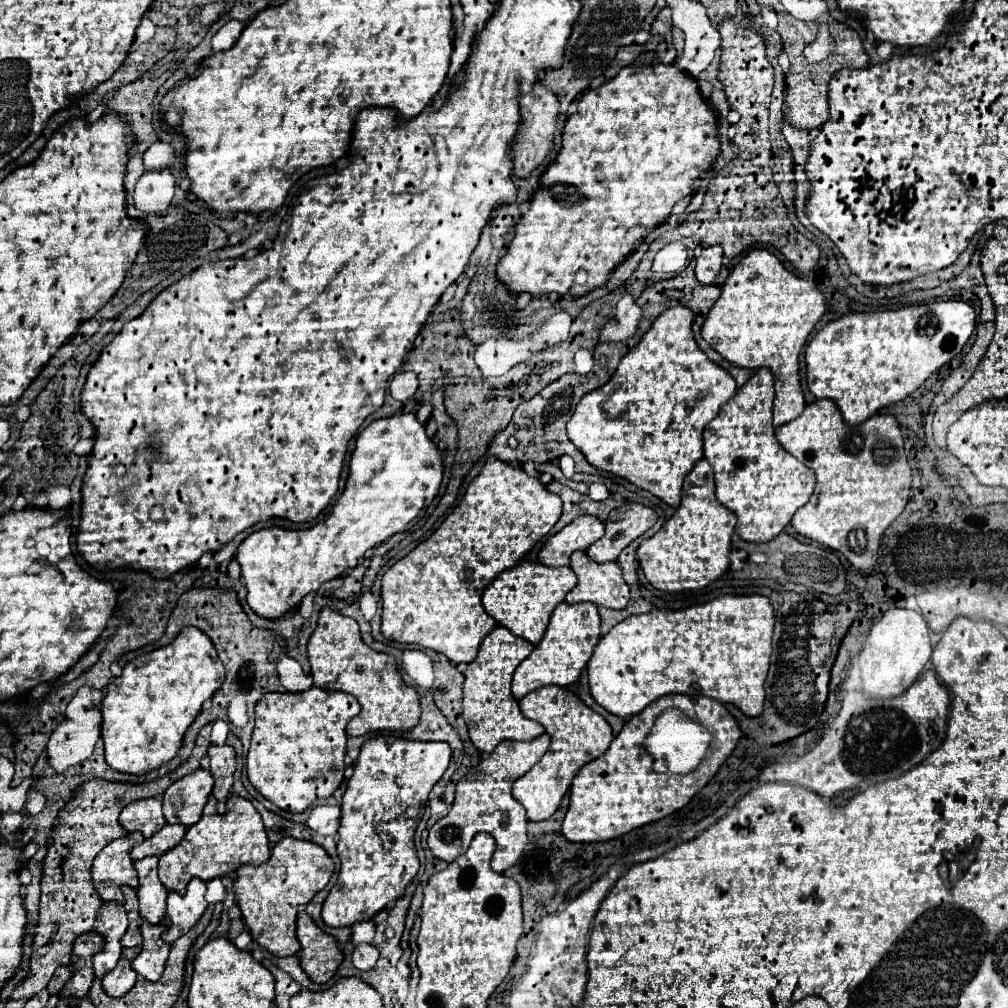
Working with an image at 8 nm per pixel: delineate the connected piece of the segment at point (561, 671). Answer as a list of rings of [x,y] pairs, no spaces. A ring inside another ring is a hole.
[[[559,603],[551,613],[551,621],[543,635],[543,641],[535,645],[533,653],[517,667],[513,675],[513,697],[523,699],[527,693],[535,691],[543,685],[559,685],[567,687],[577,681],[587,661],[593,655],[593,649],[601,637],[601,619],[597,607],[593,603]]]

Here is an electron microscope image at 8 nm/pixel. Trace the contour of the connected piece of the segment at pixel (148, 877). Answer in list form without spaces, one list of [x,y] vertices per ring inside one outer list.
[[[145,857],[141,861],[135,861],[135,869],[139,873],[139,913],[143,919],[147,919],[151,925],[157,925],[165,917],[167,909],[167,889],[161,885],[157,877],[157,857]]]

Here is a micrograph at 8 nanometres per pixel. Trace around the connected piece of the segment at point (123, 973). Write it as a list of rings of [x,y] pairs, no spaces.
[[[133,947],[133,949],[123,949],[123,957],[117,963],[117,967],[113,971],[109,971],[101,983],[103,983],[103,991],[111,997],[123,997],[127,991],[133,989],[135,981],[137,981],[137,973],[133,971],[131,963],[133,959],[141,953],[141,947]]]

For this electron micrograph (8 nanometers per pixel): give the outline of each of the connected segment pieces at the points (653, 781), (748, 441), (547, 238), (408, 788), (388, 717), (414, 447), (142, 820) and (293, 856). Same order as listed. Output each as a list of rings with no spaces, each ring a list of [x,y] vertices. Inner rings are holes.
[[[665,695],[651,705],[647,705],[641,713],[633,715],[621,729],[621,733],[613,739],[611,747],[597,757],[593,763],[583,765],[575,779],[571,781],[569,791],[569,811],[563,819],[563,835],[571,843],[597,843],[609,841],[619,835],[625,835],[637,827],[643,827],[651,821],[659,821],[679,809],[683,809],[719,771],[725,759],[735,749],[741,739],[741,731],[733,715],[715,699],[705,695],[687,697],[687,695]],[[667,707],[679,707],[687,715],[701,721],[715,735],[713,745],[709,747],[709,757],[705,757],[701,769],[687,773],[685,777],[661,775],[653,773],[653,759],[645,753],[643,741],[653,727],[655,717]]]
[[[757,369],[755,375],[735,393],[731,401],[725,403],[725,407],[721,407],[717,417],[703,431],[703,453],[715,471],[717,501],[737,515],[737,533],[743,541],[749,543],[767,543],[773,537],[777,537],[791,521],[795,511],[809,501],[815,489],[815,473],[807,465],[797,461],[791,453],[787,453],[775,437],[771,423],[773,399],[775,399],[775,389],[771,371]]]
[[[647,53],[649,59],[639,61],[639,67],[633,69],[633,73],[629,73],[629,67],[621,69],[617,77],[613,77],[611,81],[603,83],[597,89],[589,89],[585,91],[575,107],[575,113],[571,113],[567,117],[565,129],[563,129],[563,145],[561,151],[557,153],[555,161],[547,167],[547,171],[541,177],[541,185],[539,189],[533,193],[531,197],[531,207],[529,211],[521,217],[521,221],[515,225],[515,237],[513,241],[507,245],[505,255],[499,259],[497,263],[497,279],[501,283],[505,283],[505,287],[511,293],[529,293],[533,297],[537,295],[549,295],[549,293],[557,293],[559,297],[581,297],[601,285],[605,285],[613,273],[613,269],[623,263],[623,259],[633,253],[637,249],[637,245],[645,239],[647,229],[659,227],[667,221],[667,217],[671,215],[671,209],[675,207],[677,201],[681,201],[683,197],[691,195],[691,181],[695,181],[697,177],[701,177],[703,171],[711,169],[711,165],[715,163],[717,155],[719,155],[719,139],[717,139],[717,117],[715,113],[709,109],[707,101],[701,97],[699,93],[699,85],[695,79],[691,79],[689,75],[681,73],[675,65],[663,65],[657,63],[653,53]]]
[[[393,735],[373,737],[361,745],[355,773],[347,783],[347,791],[341,803],[341,827],[337,855],[341,859],[339,879],[329,891],[321,915],[329,927],[351,927],[361,921],[371,921],[379,911],[393,903],[401,891],[411,883],[419,871],[419,859],[413,845],[415,829],[423,817],[427,795],[433,785],[441,779],[451,759],[449,745],[441,741],[409,741]]]
[[[325,607],[319,613],[319,623],[309,639],[307,653],[317,687],[349,693],[361,703],[361,713],[347,723],[347,735],[365,735],[369,731],[407,731],[417,725],[421,715],[417,691],[403,681],[393,655],[379,653],[363,643],[355,619]]]
[[[415,413],[373,421],[357,437],[349,461],[349,477],[345,489],[335,501],[331,515],[325,521],[301,531],[287,531],[281,527],[261,529],[249,535],[239,545],[235,559],[241,565],[241,577],[247,587],[249,607],[265,619],[279,619],[285,613],[297,609],[301,599],[309,593],[315,593],[325,581],[343,575],[347,569],[355,569],[369,549],[381,545],[383,541],[387,541],[387,537],[395,533],[407,531],[421,509],[435,499],[441,479],[443,455],[433,443],[433,439],[425,435],[425,425],[415,419]]]
[[[141,799],[141,801],[129,803],[119,815],[119,825],[125,827],[129,833],[141,831],[143,837],[153,837],[165,825],[161,801]]]
[[[283,837],[271,851],[271,859],[259,867],[243,865],[237,869],[235,895],[241,907],[243,921],[251,937],[277,957],[297,955],[301,951],[295,937],[295,919],[305,911],[307,903],[329,883],[333,875],[333,861],[321,845]]]

